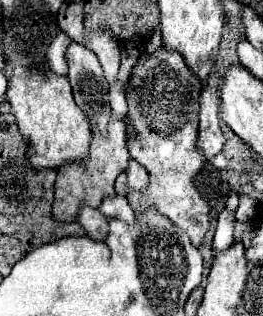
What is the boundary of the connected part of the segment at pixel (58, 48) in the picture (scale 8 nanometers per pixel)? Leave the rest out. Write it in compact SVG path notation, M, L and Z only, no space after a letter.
M59 31L55 42L51 42L51 50L47 52L45 64L49 66L51 72L55 72L59 76L67 76L67 46L69 46L69 42L71 42L71 38L65 32Z

